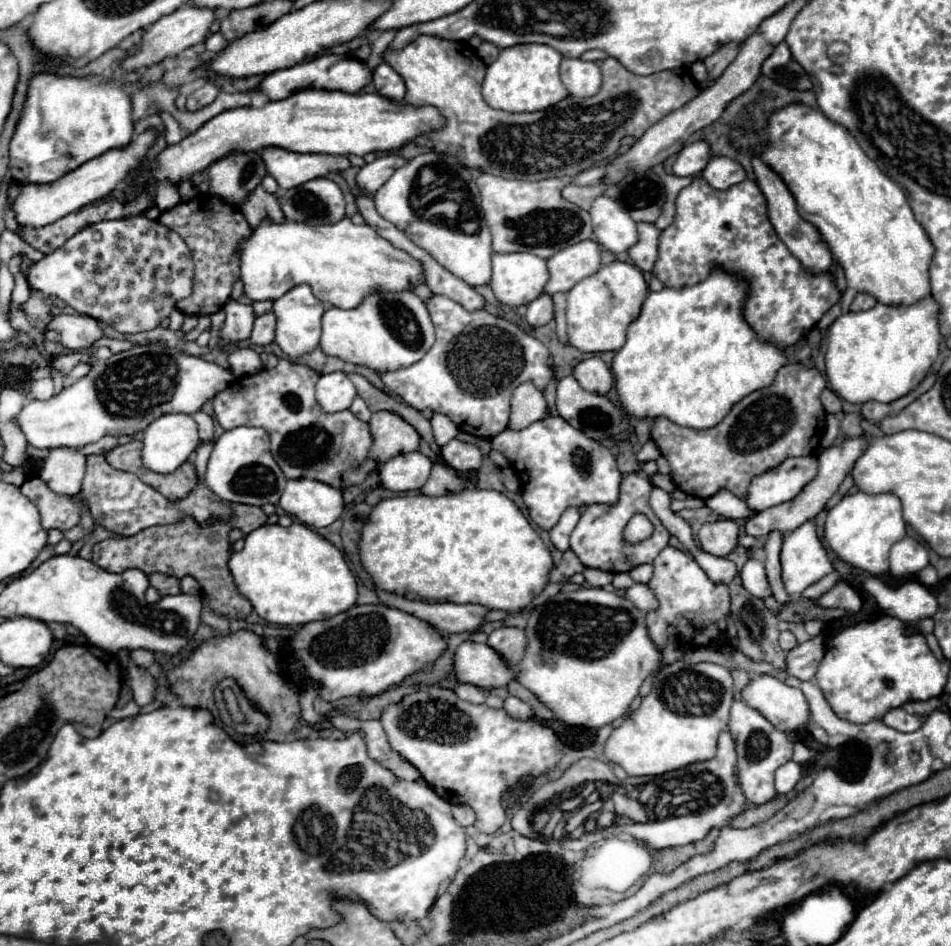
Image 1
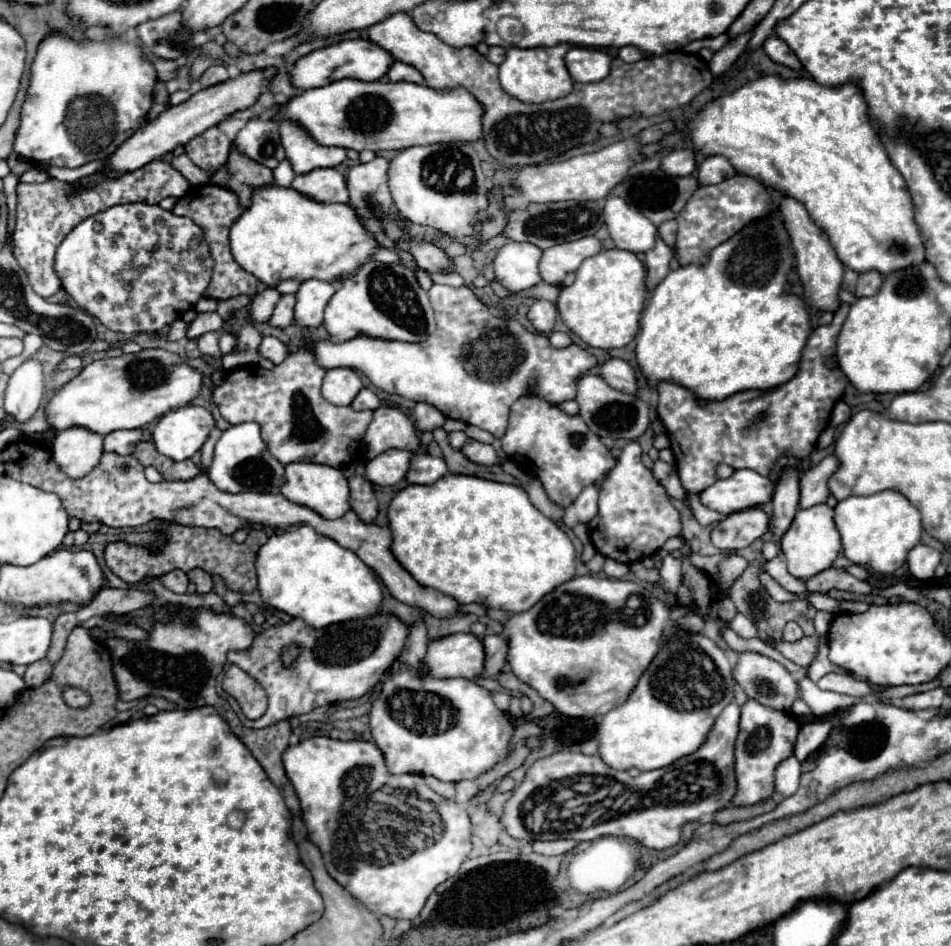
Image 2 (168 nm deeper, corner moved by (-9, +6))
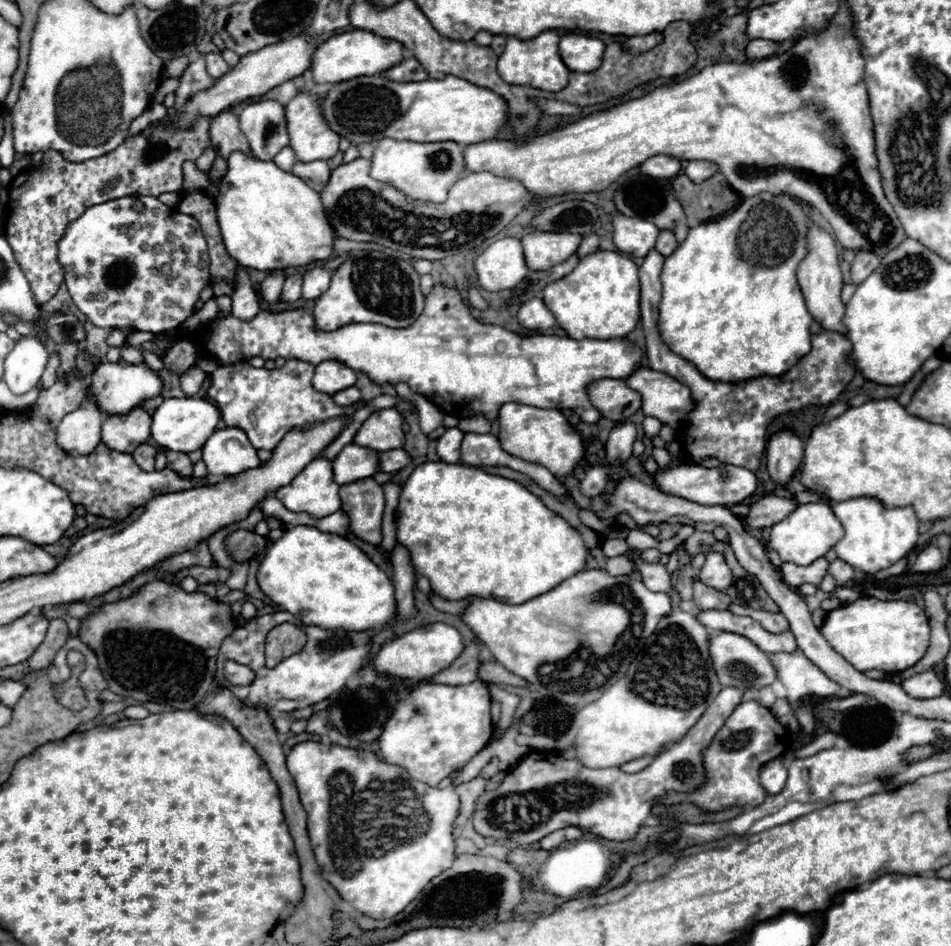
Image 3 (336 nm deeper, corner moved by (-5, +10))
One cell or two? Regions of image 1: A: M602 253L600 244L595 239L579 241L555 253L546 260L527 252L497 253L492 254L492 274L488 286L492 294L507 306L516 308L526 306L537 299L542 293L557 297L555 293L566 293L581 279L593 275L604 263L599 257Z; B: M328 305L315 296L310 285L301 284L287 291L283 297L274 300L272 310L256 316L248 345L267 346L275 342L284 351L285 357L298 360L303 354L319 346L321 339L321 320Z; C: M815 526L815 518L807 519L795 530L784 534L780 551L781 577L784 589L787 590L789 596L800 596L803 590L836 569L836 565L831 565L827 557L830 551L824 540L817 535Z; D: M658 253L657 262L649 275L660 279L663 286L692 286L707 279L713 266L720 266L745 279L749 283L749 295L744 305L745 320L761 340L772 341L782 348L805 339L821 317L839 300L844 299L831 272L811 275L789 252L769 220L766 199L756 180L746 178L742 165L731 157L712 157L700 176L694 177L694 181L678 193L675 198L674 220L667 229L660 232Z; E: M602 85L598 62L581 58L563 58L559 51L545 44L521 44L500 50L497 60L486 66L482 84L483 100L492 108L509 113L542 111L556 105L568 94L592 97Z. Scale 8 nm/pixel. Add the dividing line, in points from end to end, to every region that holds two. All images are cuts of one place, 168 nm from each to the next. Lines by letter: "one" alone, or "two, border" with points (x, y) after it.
A: two, border (546, 260), (548, 278), (543, 287), (544, 292)
B: two, border (272, 310), (271, 312), (275, 318), (274, 341)
C: one
D: two, border (700, 175), (711, 186), (719, 189), (731, 186), (745, 178)
E: two, border (564, 58), (559, 64), (559, 78), (568, 93)

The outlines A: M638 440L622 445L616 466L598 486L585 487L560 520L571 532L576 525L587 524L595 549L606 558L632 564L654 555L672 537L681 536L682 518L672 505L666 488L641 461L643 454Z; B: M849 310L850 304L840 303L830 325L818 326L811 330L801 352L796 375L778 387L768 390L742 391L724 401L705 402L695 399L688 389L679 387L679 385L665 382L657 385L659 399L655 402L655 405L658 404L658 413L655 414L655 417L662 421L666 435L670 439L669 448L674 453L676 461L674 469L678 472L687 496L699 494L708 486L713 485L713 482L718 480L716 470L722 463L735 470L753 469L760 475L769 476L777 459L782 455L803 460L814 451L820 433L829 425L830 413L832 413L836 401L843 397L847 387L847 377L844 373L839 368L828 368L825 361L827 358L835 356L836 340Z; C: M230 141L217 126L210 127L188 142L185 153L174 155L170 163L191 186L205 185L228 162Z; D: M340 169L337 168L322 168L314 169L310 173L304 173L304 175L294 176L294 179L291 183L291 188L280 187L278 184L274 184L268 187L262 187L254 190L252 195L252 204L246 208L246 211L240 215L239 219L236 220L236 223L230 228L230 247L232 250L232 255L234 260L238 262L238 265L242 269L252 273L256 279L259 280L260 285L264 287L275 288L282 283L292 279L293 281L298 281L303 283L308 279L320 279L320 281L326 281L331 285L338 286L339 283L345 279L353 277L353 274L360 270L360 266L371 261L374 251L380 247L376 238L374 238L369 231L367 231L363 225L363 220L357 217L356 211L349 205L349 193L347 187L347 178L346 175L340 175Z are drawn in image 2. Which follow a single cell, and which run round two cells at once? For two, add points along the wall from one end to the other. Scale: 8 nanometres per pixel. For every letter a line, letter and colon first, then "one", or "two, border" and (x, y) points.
A: two, border (598, 486), (597, 513), (587, 524)
B: one
C: two, border (186, 151), (186, 154), (210, 176)
D: two, border (291, 188), (316, 201), (327, 203), (345, 202), (348, 204)

